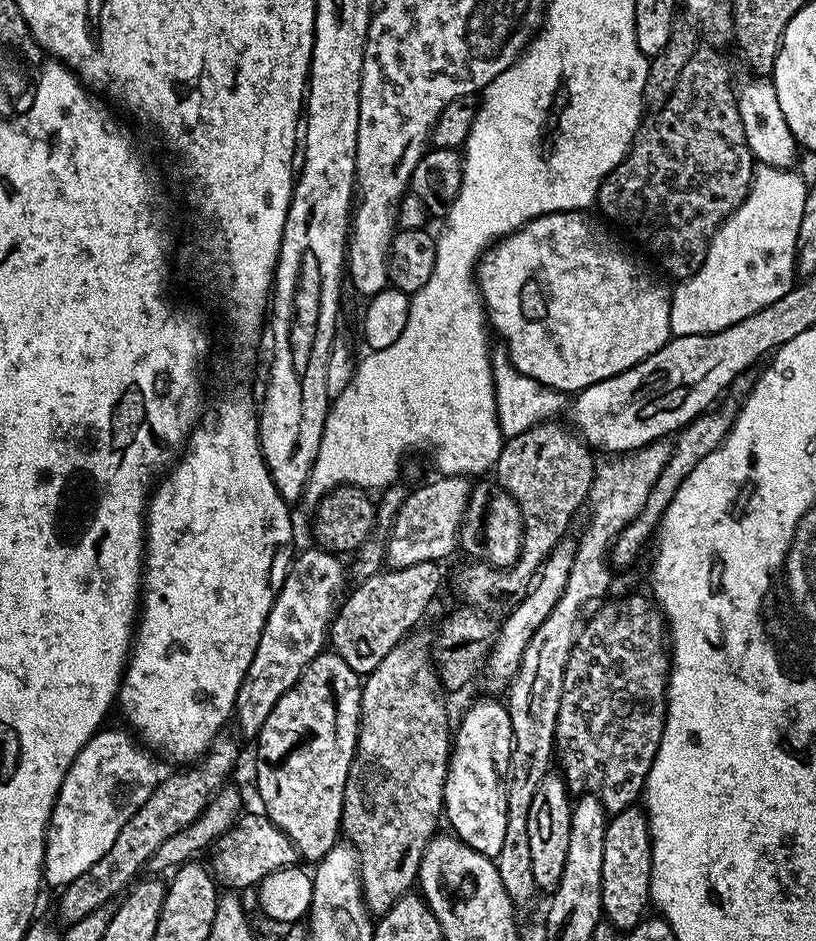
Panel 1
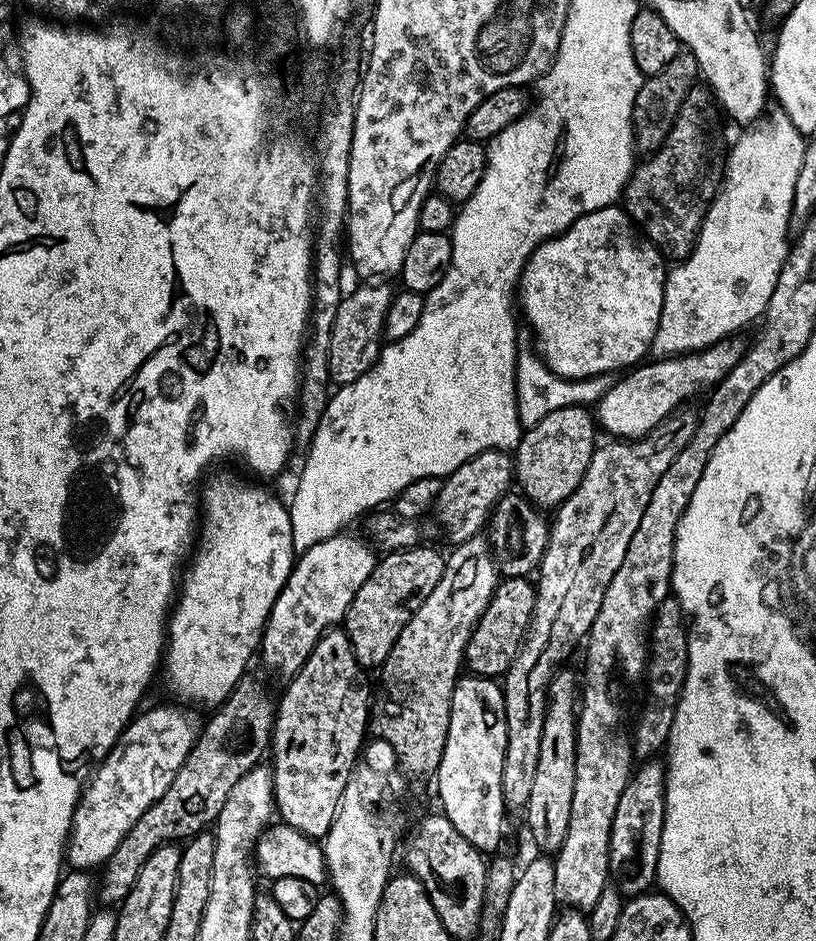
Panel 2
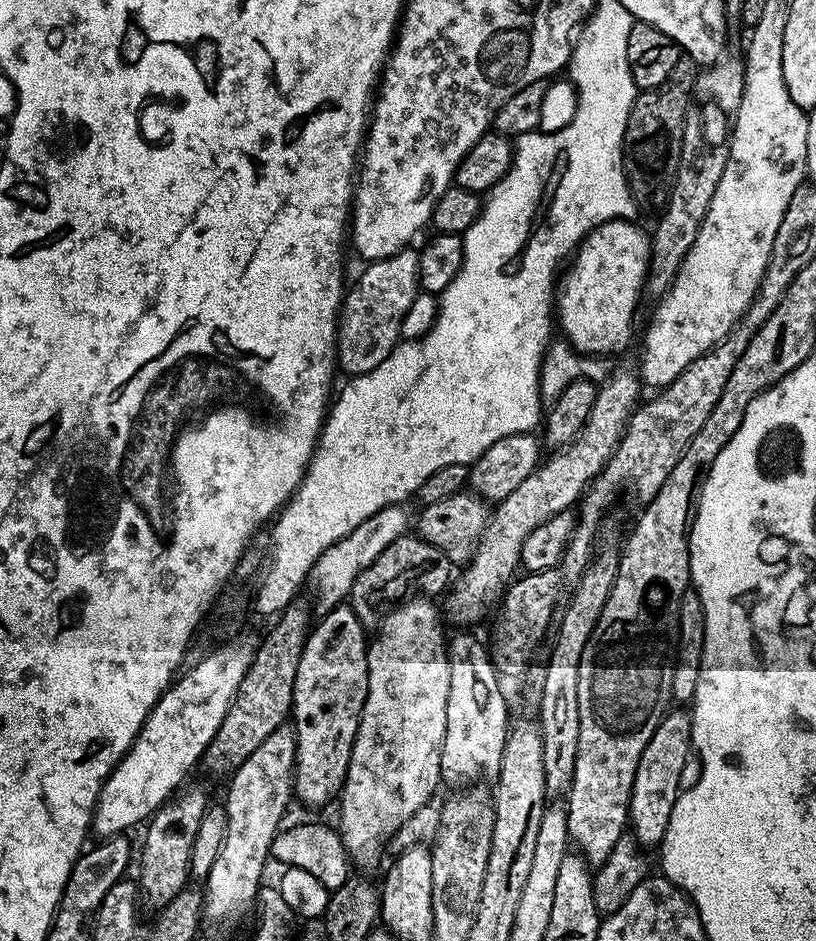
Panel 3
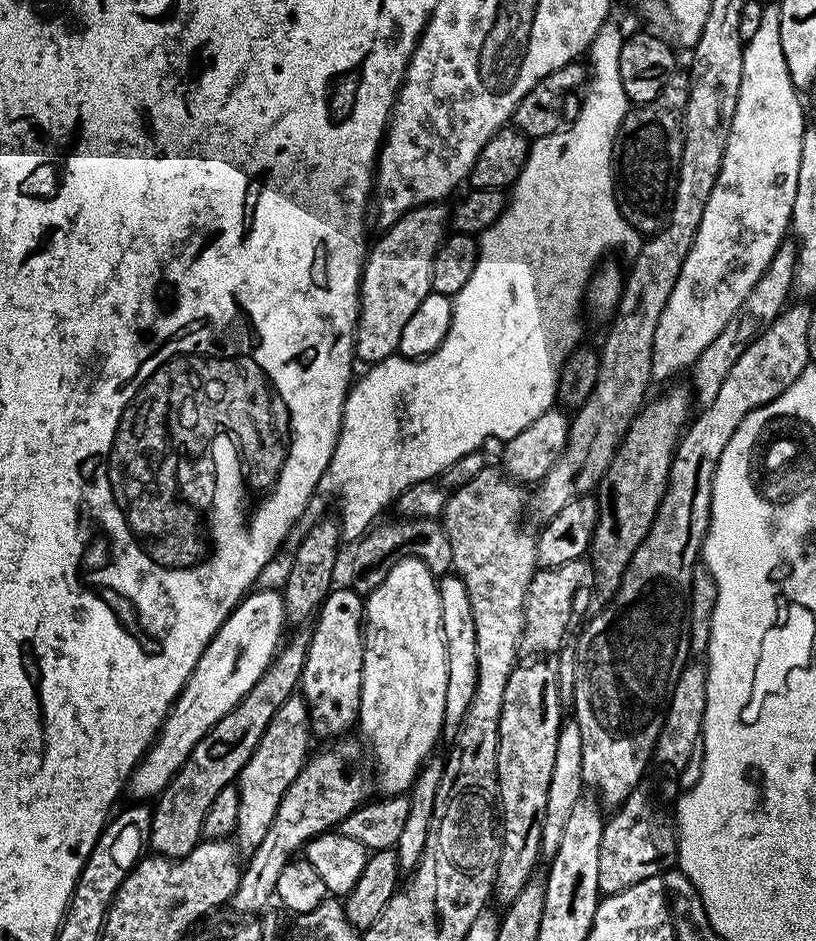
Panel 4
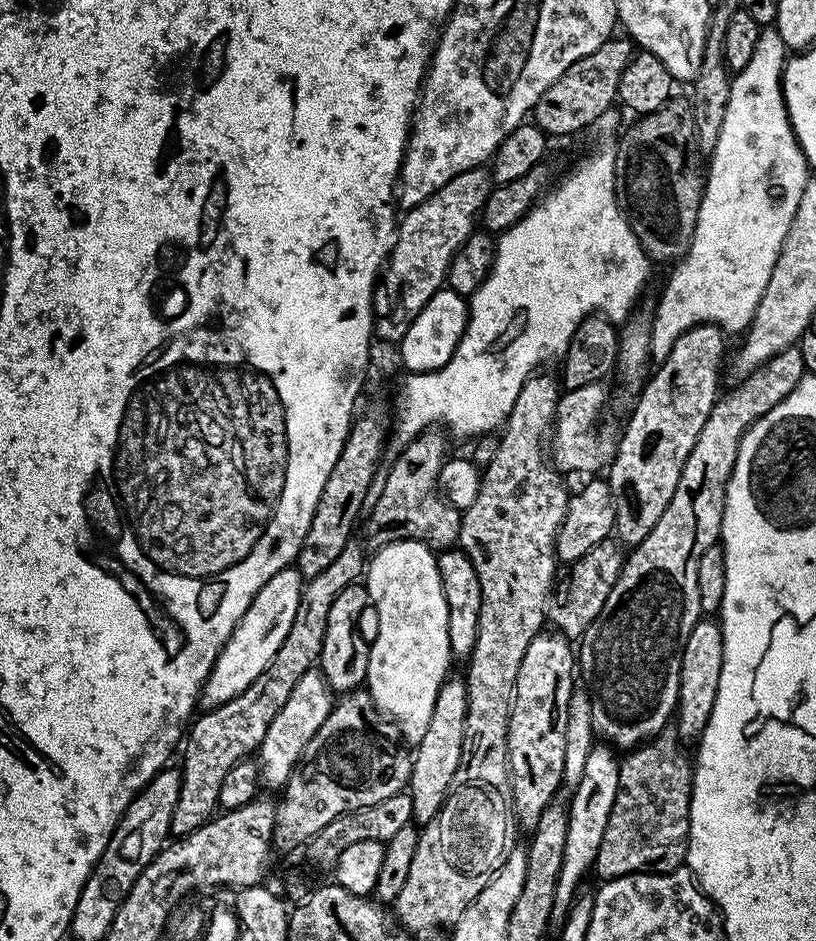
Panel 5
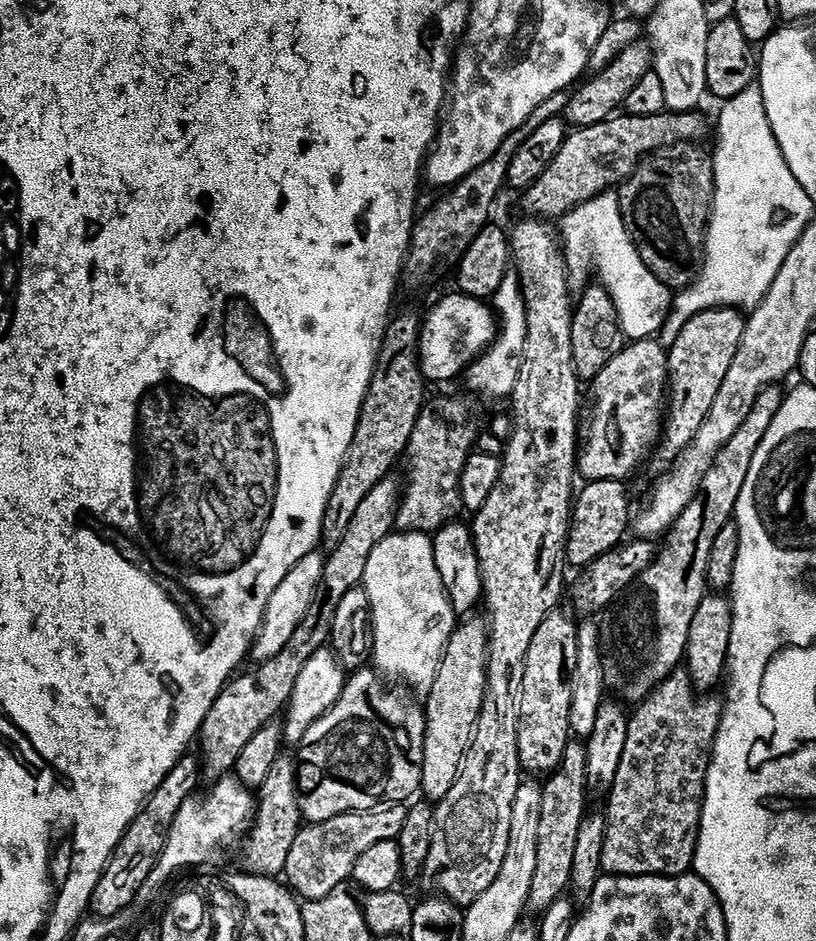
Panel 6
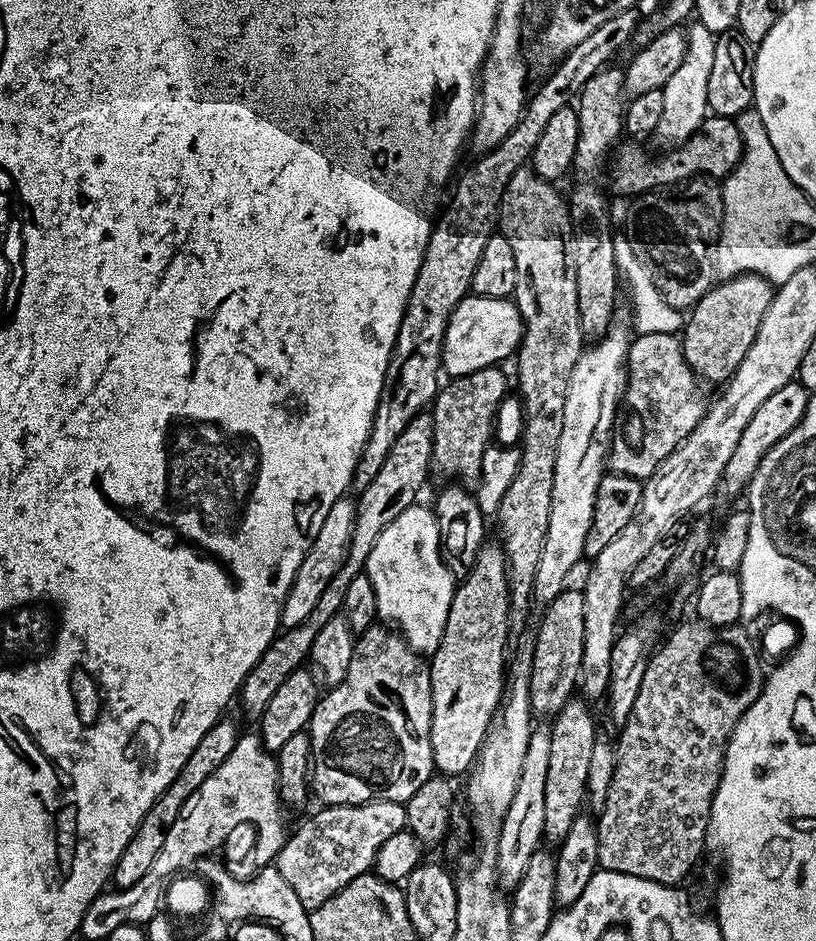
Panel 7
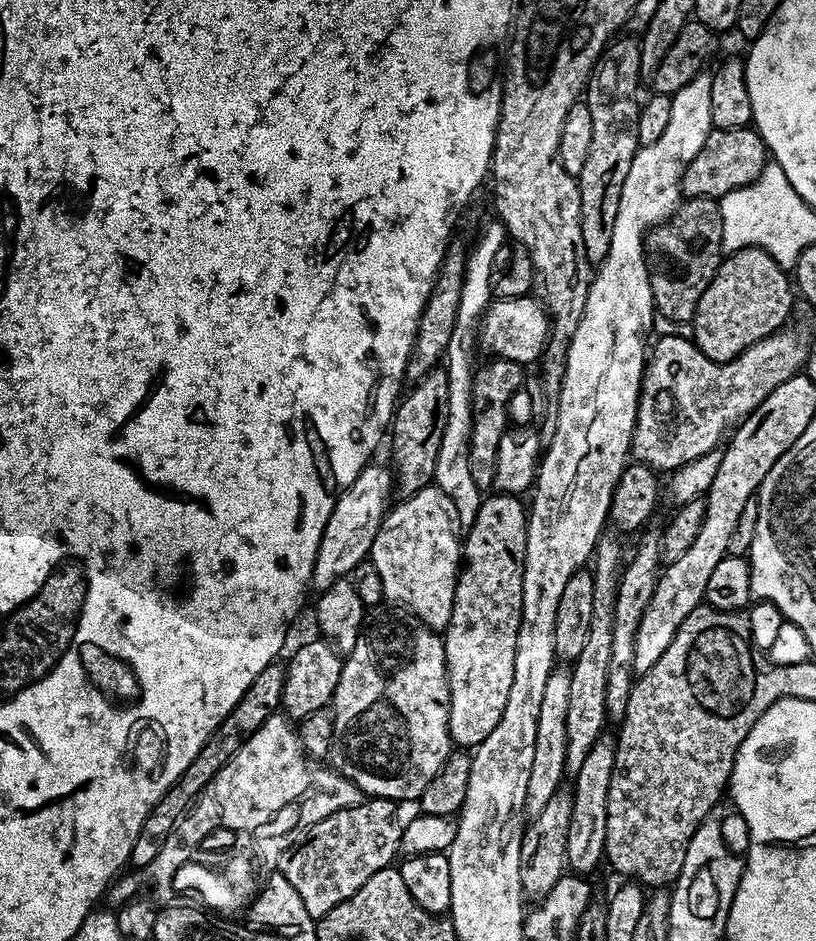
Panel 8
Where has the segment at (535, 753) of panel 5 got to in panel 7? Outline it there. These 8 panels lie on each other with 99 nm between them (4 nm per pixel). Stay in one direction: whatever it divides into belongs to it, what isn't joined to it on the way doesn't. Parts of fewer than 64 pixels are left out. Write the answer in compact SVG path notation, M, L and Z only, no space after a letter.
M565 587L563 592L559 592L552 600L547 601L544 617L540 620L540 629L536 632L536 642L531 643L532 650L532 673L530 674L530 706L533 717L548 716L554 718L566 706L568 700L573 699L577 691L580 679L580 667L582 666L582 650L584 649L584 639L586 638L586 622L584 621L584 611L586 602L583 591L579 587Z

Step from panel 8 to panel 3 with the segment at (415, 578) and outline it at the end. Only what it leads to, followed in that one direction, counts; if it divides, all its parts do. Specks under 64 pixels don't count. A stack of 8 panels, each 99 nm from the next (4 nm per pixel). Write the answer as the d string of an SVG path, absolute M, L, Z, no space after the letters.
M409 598L395 605L381 619L374 632L376 637L373 640L371 637L368 644L368 693L366 694L366 702L358 722L358 734L354 738L354 746L350 754L344 787L338 793L338 801L340 800L340 824L338 823L340 840L344 843L344 849L348 851L349 861L355 867L356 864L360 868L374 867L379 862L380 855L385 855L389 838L402 826L402 822L406 822L406 818L410 818L415 812L425 808L431 801L428 799L435 794L436 787L442 784L440 767L442 766L442 746L446 738L446 702L450 698L450 662L448 661L446 636L444 640L444 632L440 629L440 616L436 613L435 606L428 600L431 599Z

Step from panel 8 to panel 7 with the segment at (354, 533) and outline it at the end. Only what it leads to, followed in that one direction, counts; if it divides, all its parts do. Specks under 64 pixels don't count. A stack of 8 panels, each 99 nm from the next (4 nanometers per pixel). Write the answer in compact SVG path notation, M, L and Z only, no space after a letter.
M348 498L338 499L334 502L334 506L330 506L330 514L326 514L326 522L322 522L322 530L318 530L312 543L312 549L304 555L302 566L298 566L298 574L284 600L282 617L284 628L293 628L298 626L298 622L305 620L310 614L310 610L314 610L318 598L322 598L322 590L326 590L326 586L330 586L330 578L334 578L334 574L338 574L348 553L355 517L356 504L348 501Z

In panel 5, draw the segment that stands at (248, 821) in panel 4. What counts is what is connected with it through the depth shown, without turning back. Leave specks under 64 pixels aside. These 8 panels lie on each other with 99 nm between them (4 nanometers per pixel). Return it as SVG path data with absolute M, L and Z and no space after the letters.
M319 670L302 674L302 679L294 685L286 706L282 706L278 714L274 714L274 722L270 722L270 730L266 730L266 738L262 738L258 749L260 783L265 789L280 790L287 784L290 774L300 763L310 738L318 734L318 726L322 726L322 722L326 722L326 718L332 713L333 703L334 693Z

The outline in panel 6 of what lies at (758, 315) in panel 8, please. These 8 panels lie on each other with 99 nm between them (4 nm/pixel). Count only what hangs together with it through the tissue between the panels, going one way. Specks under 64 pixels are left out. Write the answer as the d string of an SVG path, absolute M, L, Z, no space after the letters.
M717 307L704 309L689 318L674 338L672 345L666 348L668 354L668 386L666 389L666 411L662 416L660 439L654 448L654 457L660 466L671 465L680 452L698 434L698 426L710 414L710 405L714 402L714 394L718 394L718 386L722 386L722 378L726 378L726 370L734 358L734 350L742 342L745 313L739 307Z

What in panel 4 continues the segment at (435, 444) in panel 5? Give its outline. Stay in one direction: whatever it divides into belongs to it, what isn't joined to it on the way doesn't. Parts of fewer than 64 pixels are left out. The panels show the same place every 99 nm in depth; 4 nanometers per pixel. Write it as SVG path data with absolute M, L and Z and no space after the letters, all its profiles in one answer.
M400 518L397 524L377 523L363 537L365 568L356 576L354 587L357 592L367 594L373 592L383 582L384 575L390 565L401 555L404 544L420 544L419 555L426 561L433 576L439 578L453 571L452 551L450 550L450 538L446 534L443 523L436 518Z

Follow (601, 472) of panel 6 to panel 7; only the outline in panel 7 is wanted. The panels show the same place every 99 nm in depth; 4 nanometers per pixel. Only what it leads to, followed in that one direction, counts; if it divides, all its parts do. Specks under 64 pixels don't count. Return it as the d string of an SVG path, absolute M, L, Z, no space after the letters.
M642 334L628 345L623 411L628 411L624 429L613 435L607 467L641 482L698 426L706 411L701 381L686 362L679 335Z

